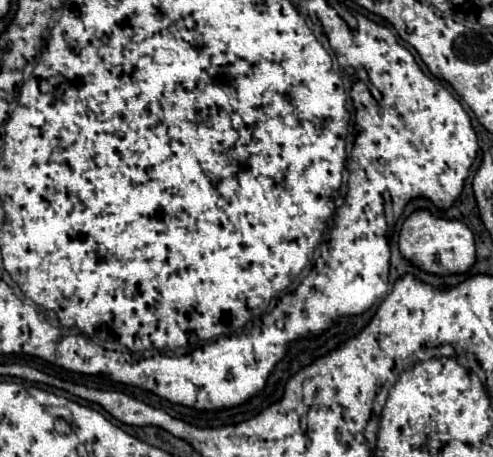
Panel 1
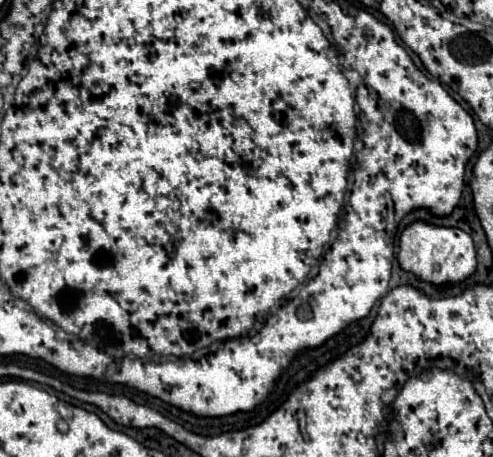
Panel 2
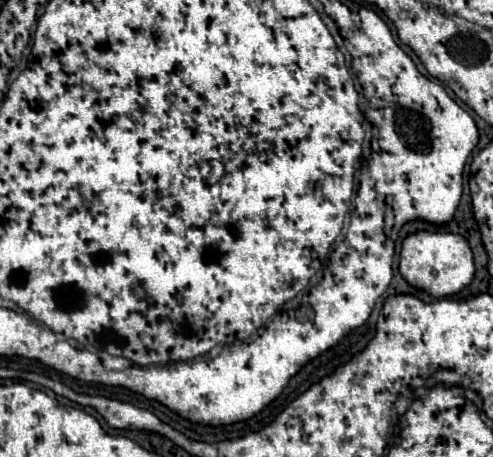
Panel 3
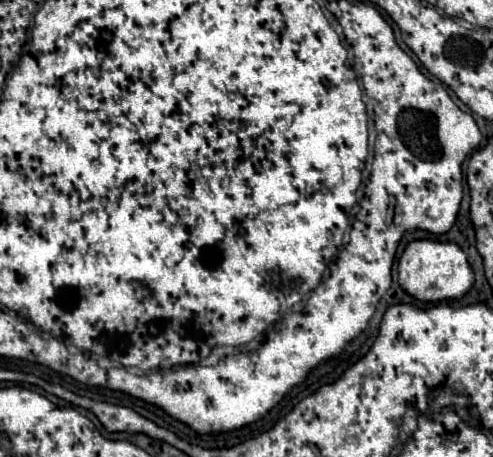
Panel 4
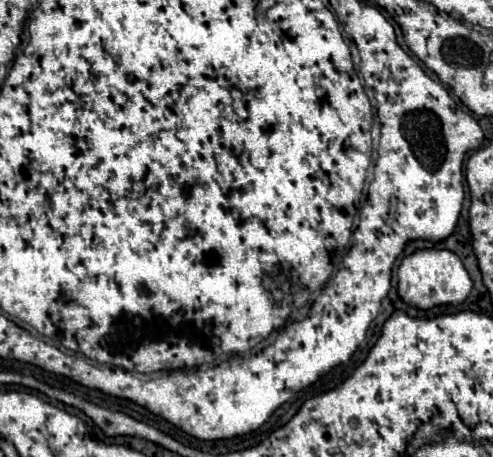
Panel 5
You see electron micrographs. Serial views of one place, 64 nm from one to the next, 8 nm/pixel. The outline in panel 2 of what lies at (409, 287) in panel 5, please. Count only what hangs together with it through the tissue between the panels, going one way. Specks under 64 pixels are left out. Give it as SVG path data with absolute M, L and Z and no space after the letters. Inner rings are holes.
M414 222L402 232L398 262L402 270L414 274L418 280L444 288L444 286L460 284L474 274L476 252L470 234L462 232L460 228L444 228L426 222Z

